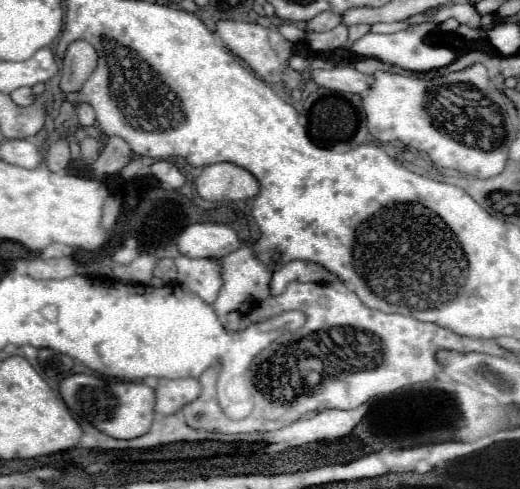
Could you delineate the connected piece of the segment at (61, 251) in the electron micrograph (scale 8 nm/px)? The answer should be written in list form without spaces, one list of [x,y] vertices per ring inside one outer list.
[[[53,243],[53,245],[49,245],[49,247],[41,253],[41,257],[43,257],[43,259],[55,259],[55,257],[69,257],[71,253],[73,253],[71,247],[61,245],[61,243]]]

